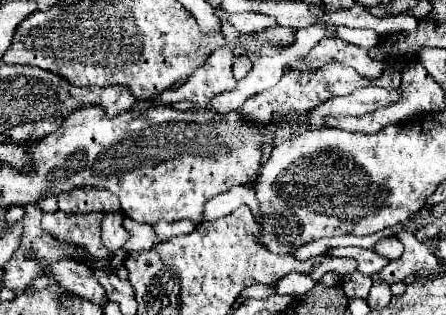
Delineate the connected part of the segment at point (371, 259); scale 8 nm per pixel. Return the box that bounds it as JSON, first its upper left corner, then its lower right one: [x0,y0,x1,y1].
[327,247,389,275]

